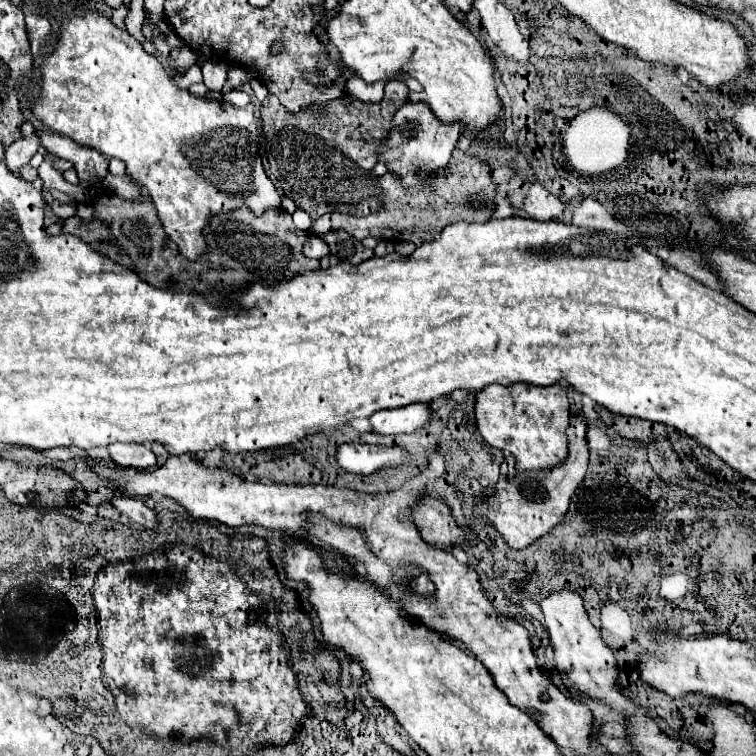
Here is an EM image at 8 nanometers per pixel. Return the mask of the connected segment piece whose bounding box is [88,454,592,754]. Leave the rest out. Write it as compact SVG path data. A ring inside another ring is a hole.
M188 454L170 456L168 462L160 468L156 468L154 472L134 472L134 470L126 470L126 468L108 466L106 462L98 462L98 460L88 460L88 464L98 472L98 476L104 476L104 478L116 482L120 486L118 492L122 492L122 494L130 494L130 496L162 494L162 496L174 498L194 518L218 520L218 522L222 522L226 526L232 526L232 528L242 526L242 524L254 524L254 526L262 526L262 528L268 528L268 530L284 530L284 532L292 532L292 534L312 536L312 538L322 540L326 546L338 550L340 554L350 556L356 562L362 562L366 566L368 580L374 582L388 598L396 600L400 604L400 608L406 612L406 616L418 618L428 628L432 628L436 632L446 632L454 640L460 640L468 650L474 652L474 656L478 660L482 660L482 664L492 674L496 686L508 696L510 704L518 706L526 712L530 712L530 708L534 708L540 714L538 726L560 748L576 750L580 754L588 754L590 734L592 734L592 712L588 710L588 706L578 698L570 698L570 696L562 694L548 680L548 676L540 670L540 666L536 662L536 656L534 656L532 646L530 646L528 630L524 626L520 626L518 622L514 622L512 618L508 620L506 616L500 616L500 614L494 612L492 604L488 602L486 594L482 592L478 574L468 564L460 564L450 552L440 550L440 548L432 548L420 538L420 532L418 532L418 528L414 526L414 520L412 520L412 508L416 506L416 502L418 502L422 490L426 490L426 486L416 492L416 484L412 484L412 480L408 480L394 494L384 494L384 496L360 494L360 492L354 492L354 490L346 490L346 488L338 488L338 486L326 486L326 484L266 486L266 484L260 484L260 482L244 482L238 476L234 476L226 470L220 470L220 468L204 466L192 454L190 456ZM420 572L428 572L428 578L434 582L436 592L432 596L422 596L422 594L418 594L410 588L410 580L414 576L418 576Z

